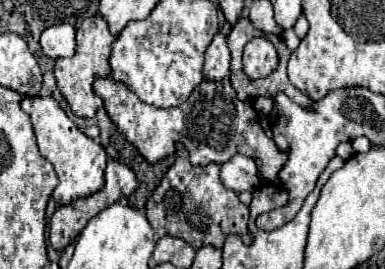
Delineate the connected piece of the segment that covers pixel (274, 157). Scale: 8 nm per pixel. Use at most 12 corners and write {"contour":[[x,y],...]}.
{"contour":[[97,78],[119,132],[155,164],[181,142],[193,166],[255,158],[265,182],[285,164],[229,80],[201,82],[179,108]]}

